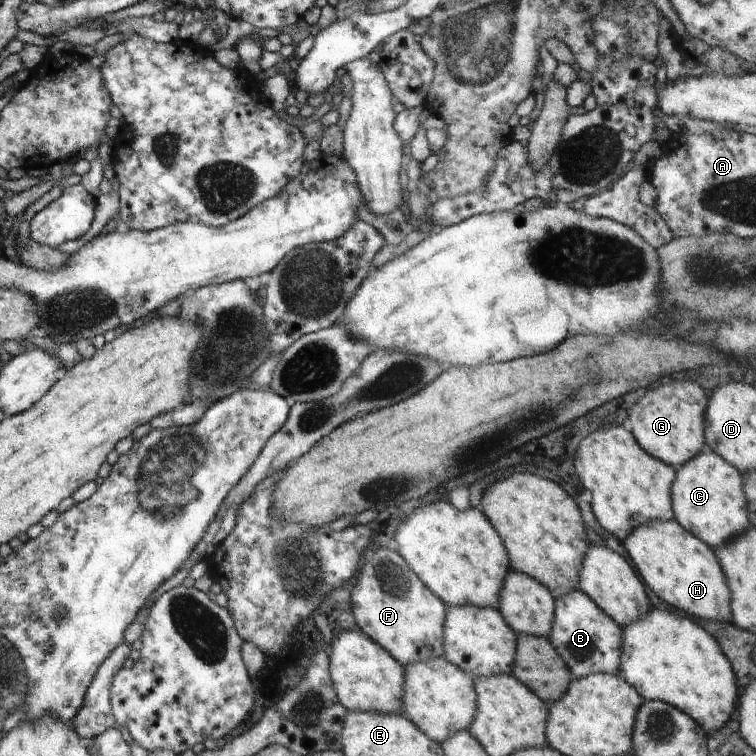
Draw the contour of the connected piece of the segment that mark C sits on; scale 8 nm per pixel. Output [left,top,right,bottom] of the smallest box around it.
[671,450,752,549]

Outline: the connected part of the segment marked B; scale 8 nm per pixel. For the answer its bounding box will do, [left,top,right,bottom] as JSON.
[547,590,622,678]

